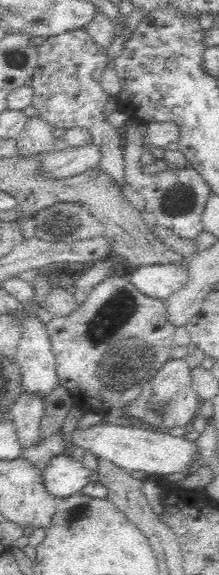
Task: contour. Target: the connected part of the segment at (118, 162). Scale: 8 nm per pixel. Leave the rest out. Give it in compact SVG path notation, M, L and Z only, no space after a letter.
M73 29L59 36L52 36L38 46L38 63L36 71L31 79L34 95L32 98L33 108L37 111L36 116L42 118L53 130L55 129L74 129L77 127L88 128L92 134L92 144L101 149L100 171L107 174L121 190L127 183L125 177L125 155L123 155L122 137L120 131L113 127L105 116L105 104L109 100L108 95L101 87L101 76L107 66L105 51L99 49L86 30Z

